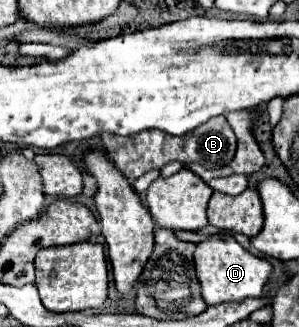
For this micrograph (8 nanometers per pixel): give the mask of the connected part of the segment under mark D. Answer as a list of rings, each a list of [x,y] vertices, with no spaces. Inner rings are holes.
[[[214,234],[208,240],[196,244],[194,268],[198,282],[202,286],[202,298],[208,306],[224,302],[242,302],[244,298],[258,298],[268,284],[272,274],[272,264],[258,254],[242,248],[232,234]]]

